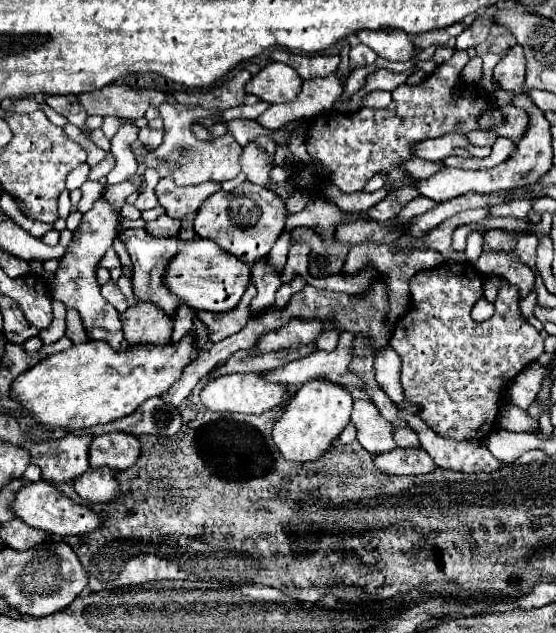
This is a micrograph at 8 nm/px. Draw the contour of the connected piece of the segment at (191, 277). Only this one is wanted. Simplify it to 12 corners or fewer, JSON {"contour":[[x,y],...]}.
{"contour":[[188,241],[166,285],[192,309],[234,309],[250,265]]}

